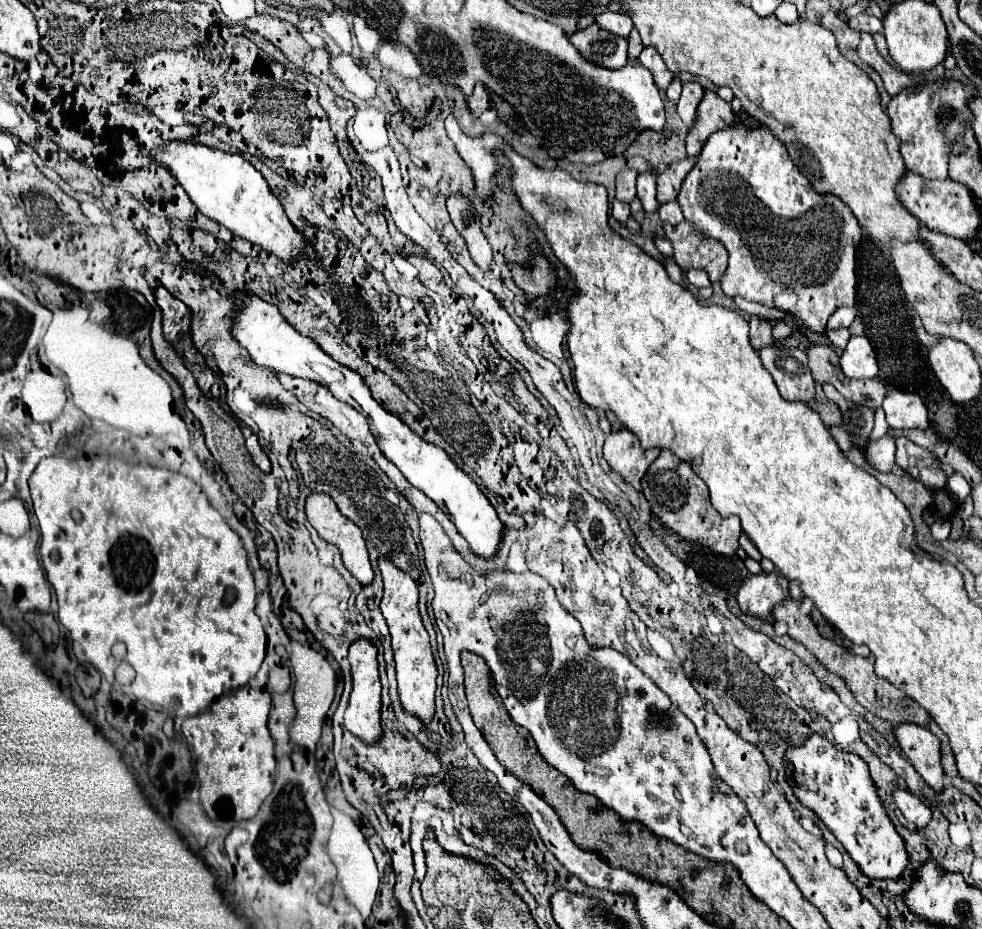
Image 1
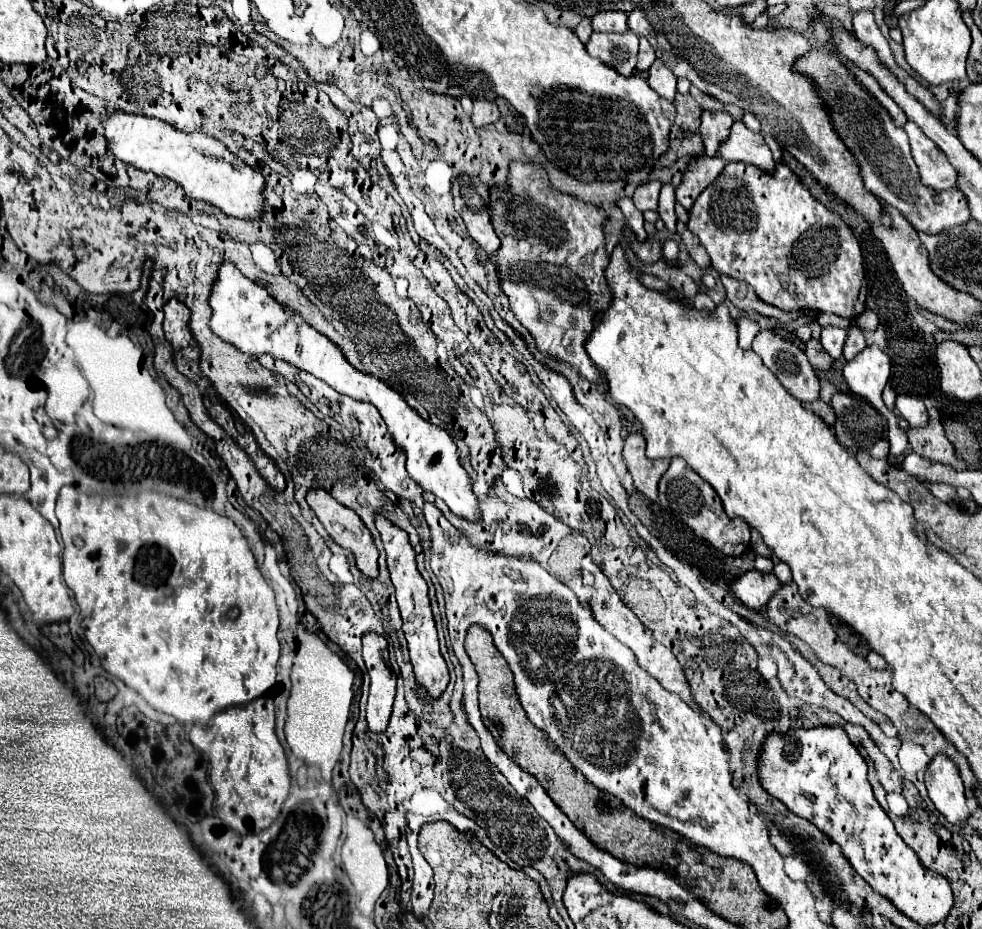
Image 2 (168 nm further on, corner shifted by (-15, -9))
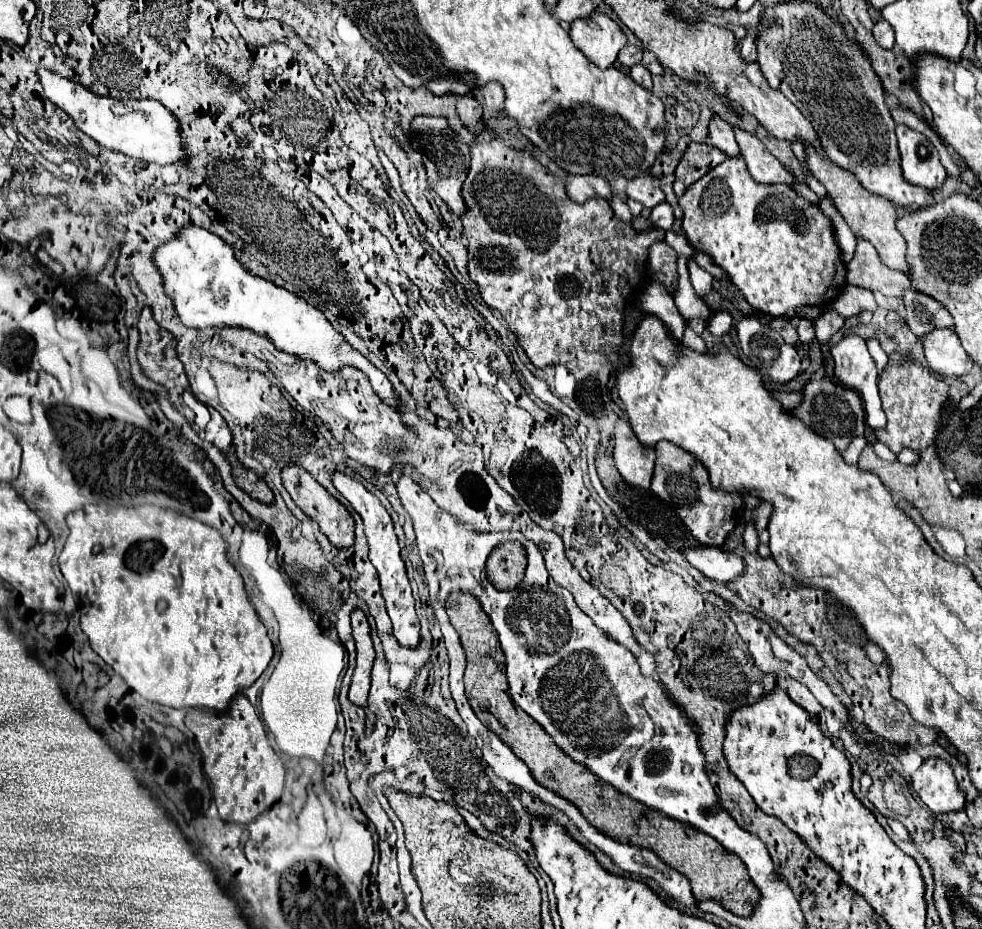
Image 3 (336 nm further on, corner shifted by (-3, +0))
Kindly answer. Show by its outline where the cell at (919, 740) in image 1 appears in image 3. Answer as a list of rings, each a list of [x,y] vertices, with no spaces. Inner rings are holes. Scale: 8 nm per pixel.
[[[928,758],[912,774],[912,788],[918,792],[922,802],[936,814],[962,810],[966,800],[948,762],[940,758]]]

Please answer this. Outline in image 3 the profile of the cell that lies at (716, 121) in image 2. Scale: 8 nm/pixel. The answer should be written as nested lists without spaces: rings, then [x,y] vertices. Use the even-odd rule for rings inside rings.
[[[714,114],[712,120],[710,120],[708,130],[710,130],[710,134],[708,134],[708,142],[710,142],[712,146],[716,146],[718,150],[726,152],[728,156],[738,156],[738,154],[740,154],[738,144],[736,144],[736,140],[734,140],[732,126],[730,126],[726,120],[722,120],[720,116]]]

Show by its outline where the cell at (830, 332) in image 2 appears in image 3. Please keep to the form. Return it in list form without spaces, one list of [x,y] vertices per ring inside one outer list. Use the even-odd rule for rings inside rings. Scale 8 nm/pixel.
[[[802,318],[798,324],[798,336],[802,344],[810,344],[816,340],[816,328],[814,328],[814,320],[810,318]]]

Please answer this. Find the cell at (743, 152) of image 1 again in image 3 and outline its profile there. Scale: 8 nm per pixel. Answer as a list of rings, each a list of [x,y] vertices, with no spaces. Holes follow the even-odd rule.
[[[726,158],[712,168],[706,176],[694,182],[682,198],[678,198],[678,204],[684,212],[682,228],[690,244],[700,252],[708,252],[712,260],[728,272],[730,280],[756,310],[769,316],[784,316],[788,308],[824,306],[840,296],[844,282],[840,270],[846,270],[846,266],[830,218],[826,218],[812,202],[800,198],[790,186],[764,186],[754,182],[742,158]]]

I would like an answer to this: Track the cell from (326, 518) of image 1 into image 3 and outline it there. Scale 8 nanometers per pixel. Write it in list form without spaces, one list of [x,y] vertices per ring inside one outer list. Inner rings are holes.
[[[288,466],[282,470],[282,484],[288,490],[288,494],[292,496],[292,500],[296,502],[296,506],[310,516],[314,522],[318,522],[320,530],[328,536],[328,540],[336,546],[336,548],[350,548],[354,544],[354,518],[352,514],[346,510],[346,506],[342,502],[338,502],[332,494],[328,494],[304,468],[300,466]]]

